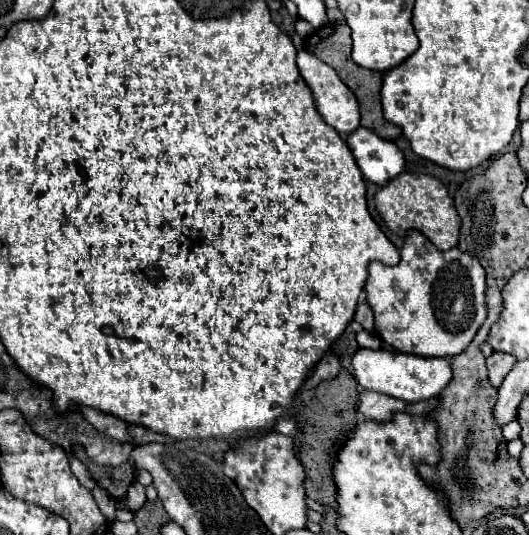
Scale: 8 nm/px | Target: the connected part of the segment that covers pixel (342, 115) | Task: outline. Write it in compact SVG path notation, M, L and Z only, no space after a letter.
M306 49L298 51L298 69L300 75L304 77L306 85L312 89L314 99L316 99L316 107L320 111L320 115L324 117L324 121L334 127L340 135L350 135L360 127L360 109L358 109L358 101L356 95L342 83L342 79L338 77L338 73L326 65L324 61L320 61L316 55L308 53Z

